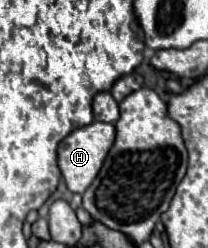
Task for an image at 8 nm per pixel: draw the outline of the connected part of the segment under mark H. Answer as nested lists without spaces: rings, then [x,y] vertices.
[[[93,121],[91,125],[79,127],[61,141],[59,169],[61,169],[63,179],[65,179],[71,193],[83,193],[93,183],[93,179],[97,177],[113,143],[115,143],[115,127],[111,123],[101,123],[101,121]]]

